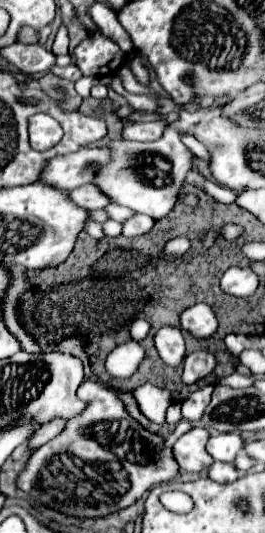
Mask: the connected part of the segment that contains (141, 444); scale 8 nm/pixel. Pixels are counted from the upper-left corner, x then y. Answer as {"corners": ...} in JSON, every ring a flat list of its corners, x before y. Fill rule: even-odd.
{"corners":[[84,381,78,387,78,399,86,403,86,409,66,421,62,437,52,439,34,451,16,479,16,487,40,505,48,505,74,517,106,517,134,505,150,487,172,481,180,471,200,473,212,463,212,457,206,451,206,441,210,437,206,429,190,429,170,451,164,447,160,435,148,433,126,413,116,391,106,389,96,381],[106,443,120,443,120,459]]}

